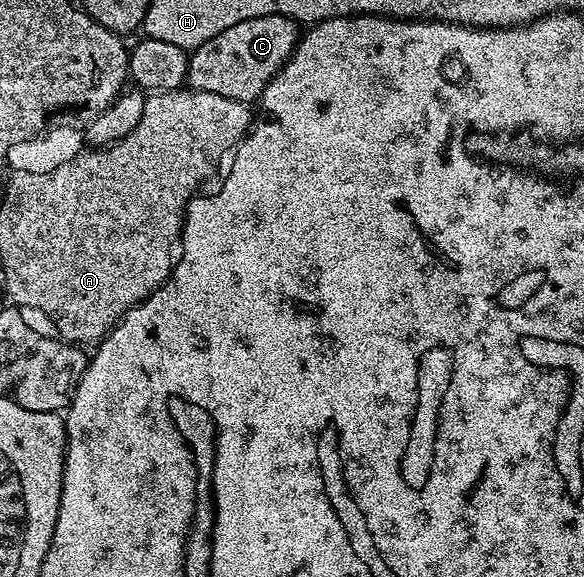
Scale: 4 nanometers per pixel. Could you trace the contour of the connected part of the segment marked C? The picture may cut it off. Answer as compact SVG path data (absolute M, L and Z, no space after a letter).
M263 16L238 22L238 26L230 26L230 30L222 30L222 34L210 38L210 42L191 49L187 87L194 92L222 94L222 98L234 98L251 105L259 101L268 83L292 57L301 35L301 25L288 16Z

